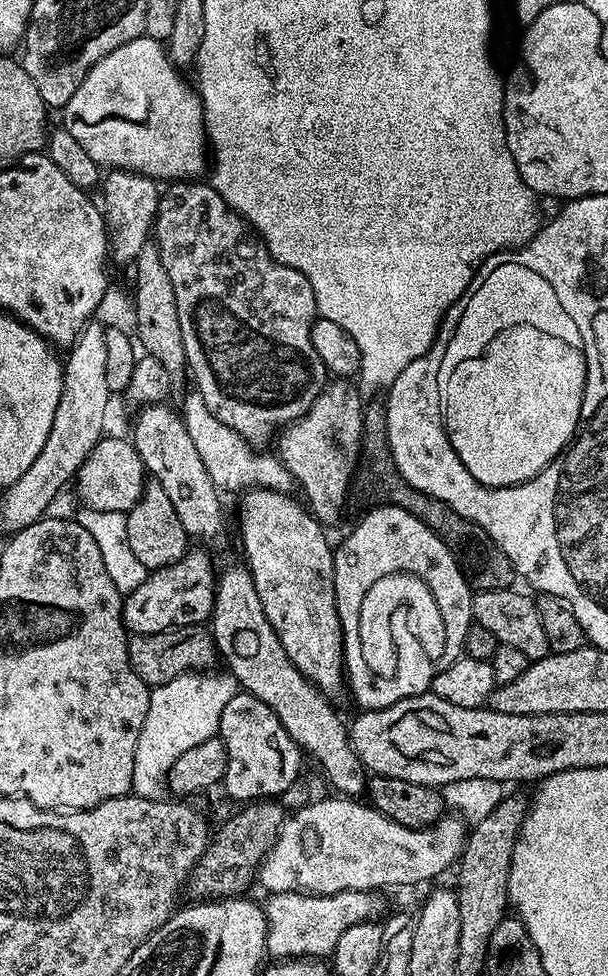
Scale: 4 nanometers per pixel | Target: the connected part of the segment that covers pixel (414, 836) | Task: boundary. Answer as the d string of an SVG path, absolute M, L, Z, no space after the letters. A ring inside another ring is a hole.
M332 794L329 800L313 799L285 819L276 841L260 863L258 884L268 894L301 892L312 896L338 894L340 891L370 892L396 888L399 884L424 884L459 861L465 839L466 824L459 815L444 814L431 827L407 828L359 799Z

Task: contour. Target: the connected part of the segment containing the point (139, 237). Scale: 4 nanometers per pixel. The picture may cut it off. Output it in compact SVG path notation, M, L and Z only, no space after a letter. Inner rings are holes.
M112 170L103 177L104 204L102 200L102 211L107 227L110 229L114 256L117 256L124 264L131 265L135 261L138 250L142 250L142 246L149 243L162 195L161 189L156 189L156 186L158 184L155 179L127 170Z

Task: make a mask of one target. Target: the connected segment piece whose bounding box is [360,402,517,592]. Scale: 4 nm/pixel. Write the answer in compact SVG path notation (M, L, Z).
M368 402L364 405L364 433L360 439L360 455L363 467L368 467L368 484L381 496L379 499L414 514L414 518L418 518L418 522L430 526L430 530L434 530L434 534L438 534L438 538L442 538L442 542L450 550L450 554L454 554L454 558L460 563L462 574L468 579L469 588L476 592L485 592L495 588L513 587L512 580L517 579L517 574L510 558L506 558L506 554L492 543L490 537L478 525L462 518L462 514L458 514L458 510L446 506L446 502L442 502L430 494L422 494L422 490L412 488L410 482L406 482L406 478L402 478L402 474L396 468L396 463L392 460L392 452L388 448L383 403L371 404Z

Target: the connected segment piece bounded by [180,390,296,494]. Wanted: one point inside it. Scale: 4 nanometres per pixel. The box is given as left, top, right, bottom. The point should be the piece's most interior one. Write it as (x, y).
(233, 465)

